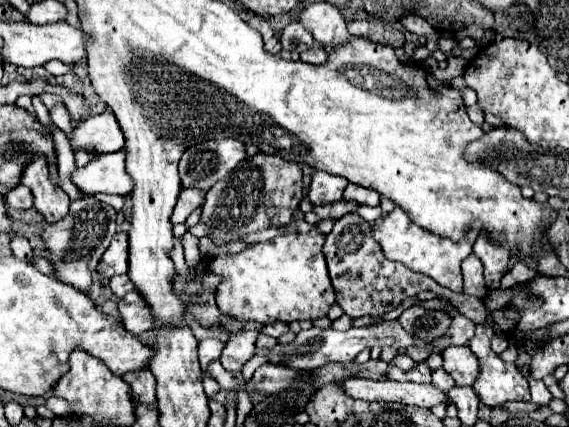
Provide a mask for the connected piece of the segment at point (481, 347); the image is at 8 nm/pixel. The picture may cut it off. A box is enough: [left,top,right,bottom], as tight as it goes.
[468,323,530,407]

